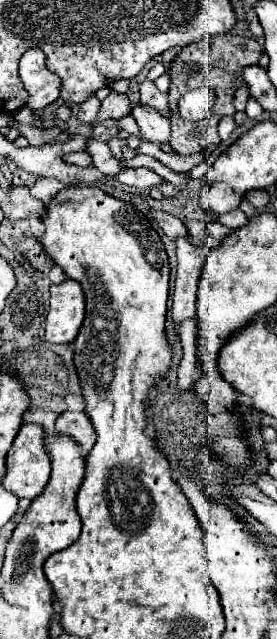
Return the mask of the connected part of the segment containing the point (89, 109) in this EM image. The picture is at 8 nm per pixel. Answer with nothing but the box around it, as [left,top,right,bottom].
[77,96,99,124]

